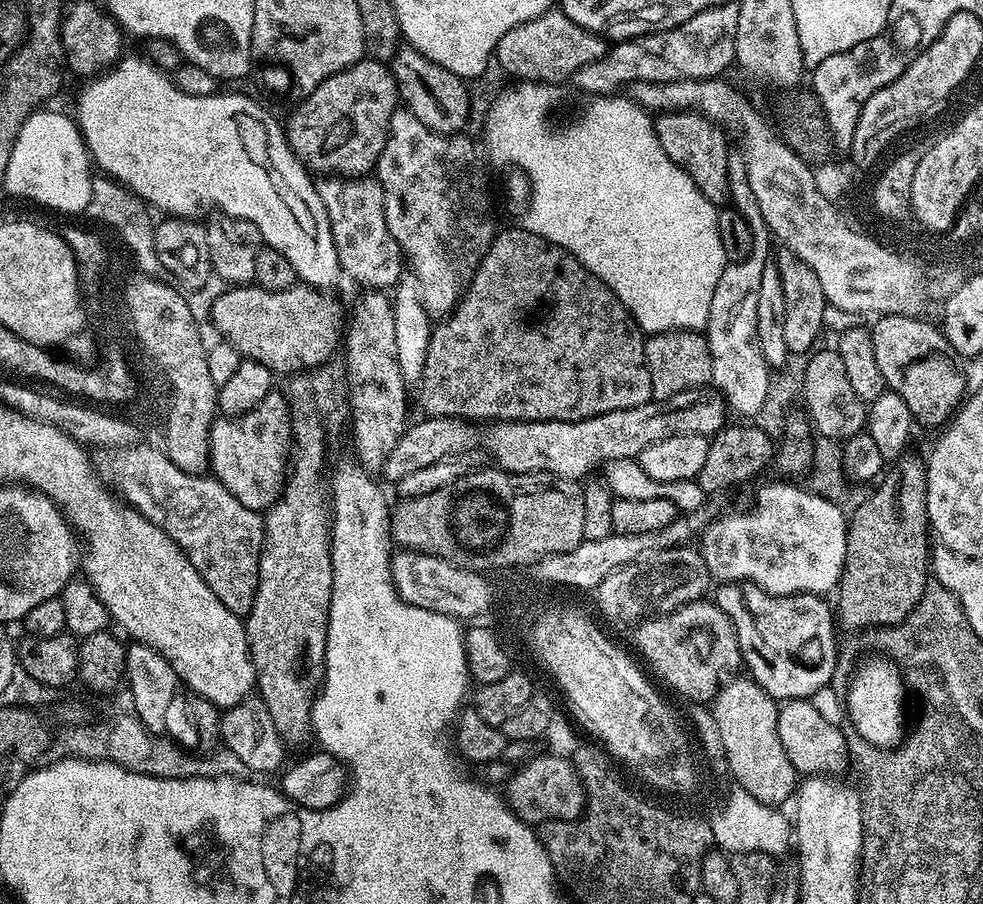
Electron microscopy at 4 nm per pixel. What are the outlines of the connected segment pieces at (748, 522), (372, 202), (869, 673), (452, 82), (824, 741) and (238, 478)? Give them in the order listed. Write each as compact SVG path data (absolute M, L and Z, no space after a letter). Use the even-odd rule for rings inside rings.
M768 484L765 488L760 488L756 492L756 501L749 506L745 512L728 512L725 516L720 516L704 532L704 537L700 540L698 551L702 559L706 562L706 570L713 581L720 584L753 584L762 590L766 590L775 596L797 596L803 592L809 592L812 596L828 594L840 583L840 575L843 573L843 563L846 562L846 542L847 542L848 520L846 512L838 506L827 501L826 498L809 491L807 487L799 488L796 484Z
M326 176L317 181L316 188L331 222L341 271L368 290L395 287L403 275L404 255L386 226L385 194L379 180L372 176Z
M874 658L862 663L852 674L851 684L846 695L848 716L856 727L855 735L870 742L876 748L894 748L903 741L904 694L906 687L896 665L886 658Z
M401 46L390 61L394 74L397 97L402 101L403 107L422 122L430 130L440 132L444 136L460 134L465 131L468 124L468 111L472 104L468 101L469 85L450 70L438 66L438 62L430 62L418 49L411 46Z
M806 699L779 705L776 714L778 742L782 742L782 750L786 750L786 758L790 758L797 773L805 777L840 774L843 768L849 767L848 740L812 703L811 699Z
M272 390L248 413L213 420L208 435L210 472L243 506L263 513L284 489L291 447L292 413L288 401L283 391Z

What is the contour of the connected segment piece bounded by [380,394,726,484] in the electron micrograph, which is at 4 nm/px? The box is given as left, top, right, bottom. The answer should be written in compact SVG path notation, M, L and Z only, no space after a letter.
M712 394L712 397L709 400L696 400L692 404L692 412L683 412L680 408L668 408L672 406L665 406L660 402L649 402L643 404L642 406L634 406L633 408L627 408L626 410L614 410L613 412L607 412L606 414L598 414L594 418L586 418L585 420L575 420L574 422L562 422L561 420L511 420L511 421L501 421L501 422L492 422L487 425L488 428L484 433L479 436L476 433L477 425L475 423L469 422L467 420L459 420L456 417L448 416L431 416L423 417L420 419L419 424L412 423L405 429L403 435L400 436L398 442L395 444L393 450L390 454L387 455L386 462L383 463L382 468L380 469L381 475L384 475L386 479L390 480L392 484L397 484L402 477L412 475L414 472L417 472L421 468L426 468L440 462L442 459L453 458L453 457L463 457L464 452L468 452L476 443L479 442L486 451L492 455L492 460L497 469L503 470L505 472L513 473L517 476L527 476L533 472L546 472L550 476L557 476L558 478L566 478L567 480L574 480L577 482L583 481L585 478L583 476L588 476L592 471L599 469L601 466L608 464L611 460L617 460L618 458L638 458L642 454L642 450L646 450L646 446L650 446L654 442L662 442L662 438L674 438L678 434L702 434L709 438L716 435L721 428L725 427L726 419L724 420L724 412L726 413L726 405L724 403L724 397L719 394Z

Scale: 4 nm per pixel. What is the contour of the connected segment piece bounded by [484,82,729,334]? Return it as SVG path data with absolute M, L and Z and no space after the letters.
M520 82L515 85L517 88L508 88L504 93L501 94L500 97L497 98L496 101L493 102L492 105L488 108L488 117L484 120L484 144L488 147L488 152L493 156L494 159L497 160L500 164L508 164L507 166L511 166L513 169L519 169L528 176L528 180L531 184L531 197L526 204L526 210L528 213L525 214L524 220L522 220L522 226L528 232L533 232L534 234L538 234L542 238L546 238L550 242L554 242L560 248L565 248L571 256L573 256L578 263L582 266L586 266L586 270L590 270L593 272L600 281L613 292L614 295L617 296L620 301L624 303L628 307L628 312L630 315L636 319L636 324L639 326L641 332L645 334L651 334L653 332L668 332L669 330L678 330L679 328L685 328L686 330L690 330L691 332L699 332L701 330L707 329L708 327L708 319L710 318L710 302L714 302L714 290L718 286L718 278L721 274L723 274L726 265L729 263L726 258L726 254L722 250L722 242L718 238L718 218L716 217L716 213L718 211L717 205L712 204L707 200L706 197L703 196L702 190L695 185L695 182L691 180L690 174L684 169L680 168L674 162L670 160L666 156L666 151L659 144L659 140L656 137L654 120L649 113L645 112L643 108L640 107L639 104L636 103L635 100L629 98L624 94L613 94L611 96L597 96L591 102L592 104L588 104L584 109L580 112L580 117L577 120L572 120L569 124L555 124L552 121L552 111L555 110L556 107L560 104L560 92L555 83L552 82Z

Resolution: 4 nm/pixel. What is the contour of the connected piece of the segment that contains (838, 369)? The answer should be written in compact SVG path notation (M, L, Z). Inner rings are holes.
M834 348L817 349L812 352L808 370L805 371L805 400L813 429L823 439L843 442L854 434L863 431L866 423L867 405L854 394L847 381L846 366L840 353Z

